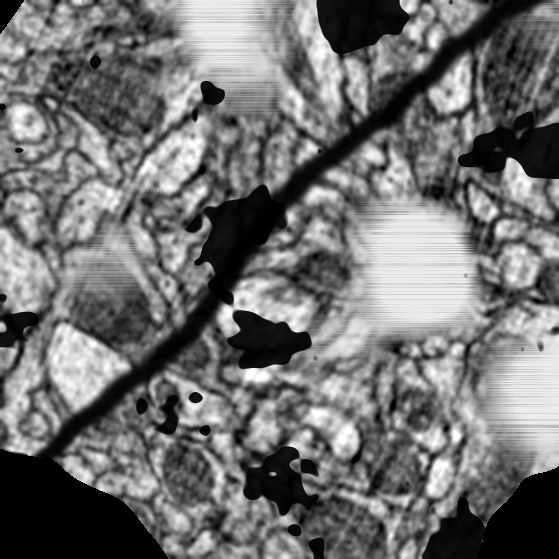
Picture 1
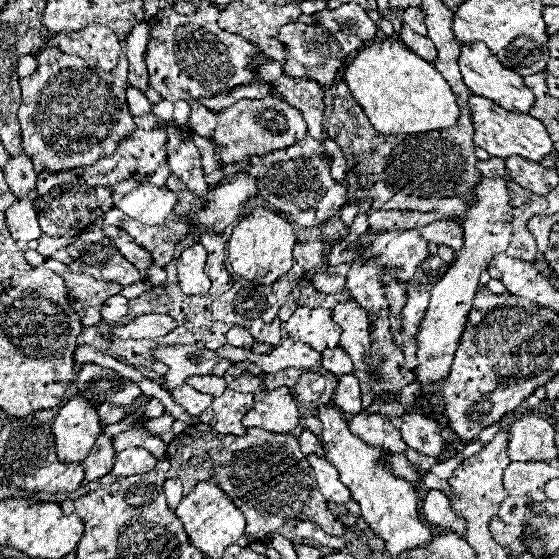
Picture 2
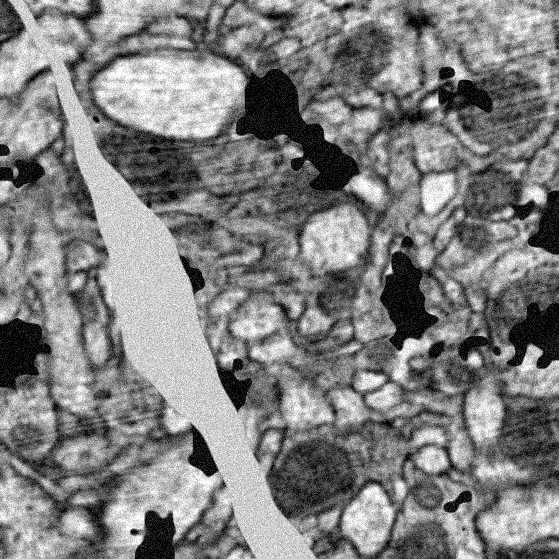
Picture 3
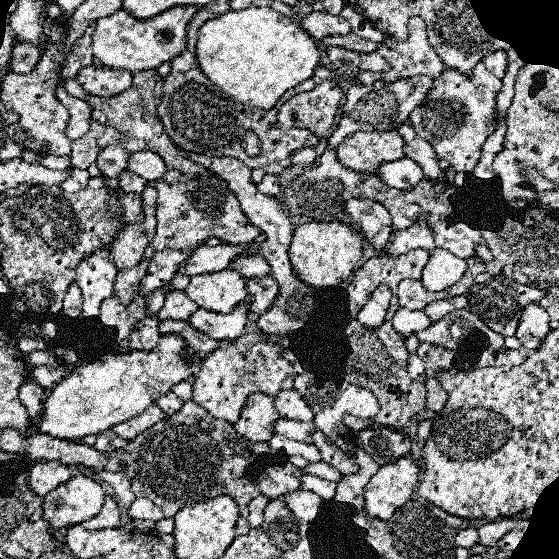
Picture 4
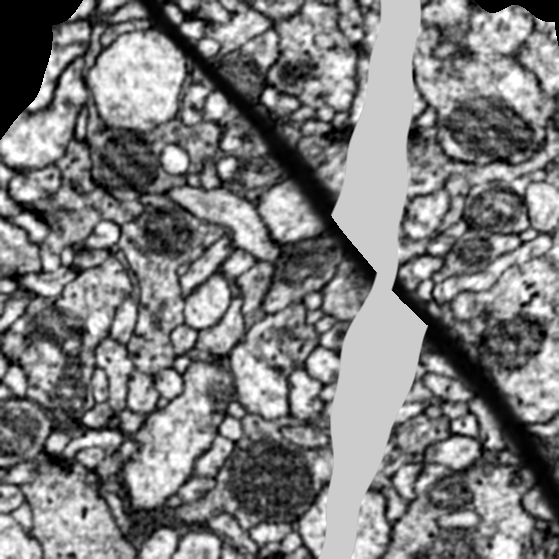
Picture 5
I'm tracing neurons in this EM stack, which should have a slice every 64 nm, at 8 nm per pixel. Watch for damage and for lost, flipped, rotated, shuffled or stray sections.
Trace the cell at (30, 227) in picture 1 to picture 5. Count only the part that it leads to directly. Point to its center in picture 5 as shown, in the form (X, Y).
(35, 185)

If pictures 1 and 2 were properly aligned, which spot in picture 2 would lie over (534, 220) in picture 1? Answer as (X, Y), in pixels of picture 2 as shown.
(78, 493)

